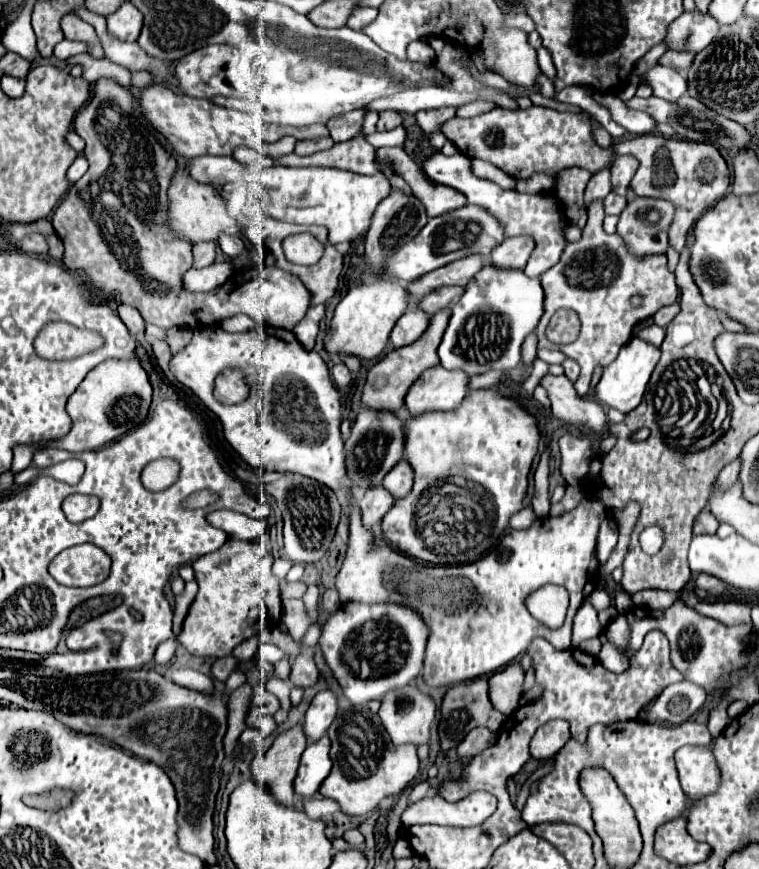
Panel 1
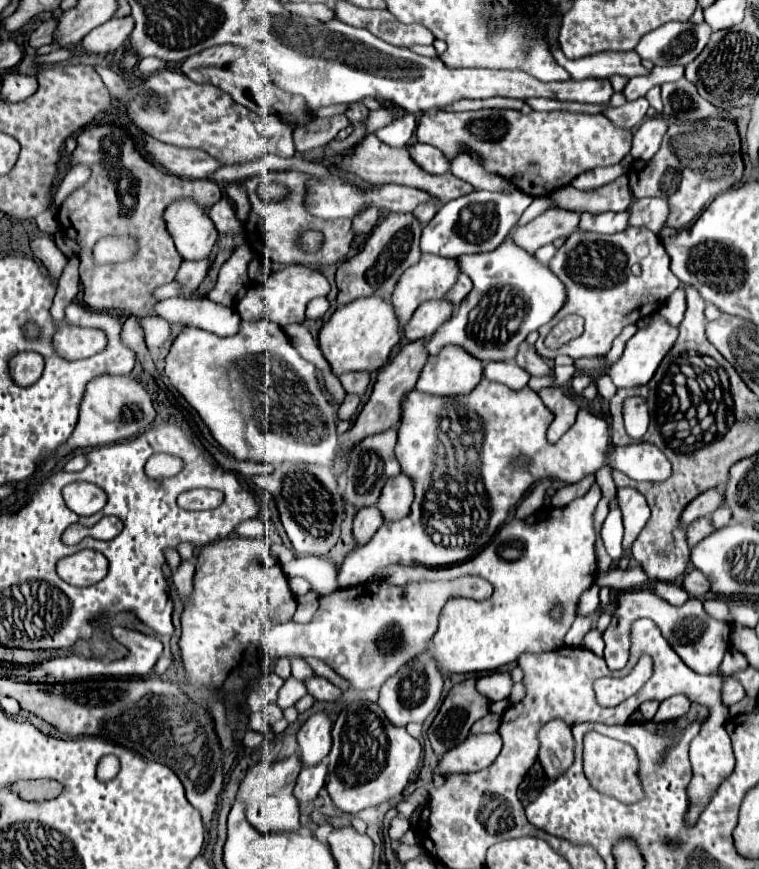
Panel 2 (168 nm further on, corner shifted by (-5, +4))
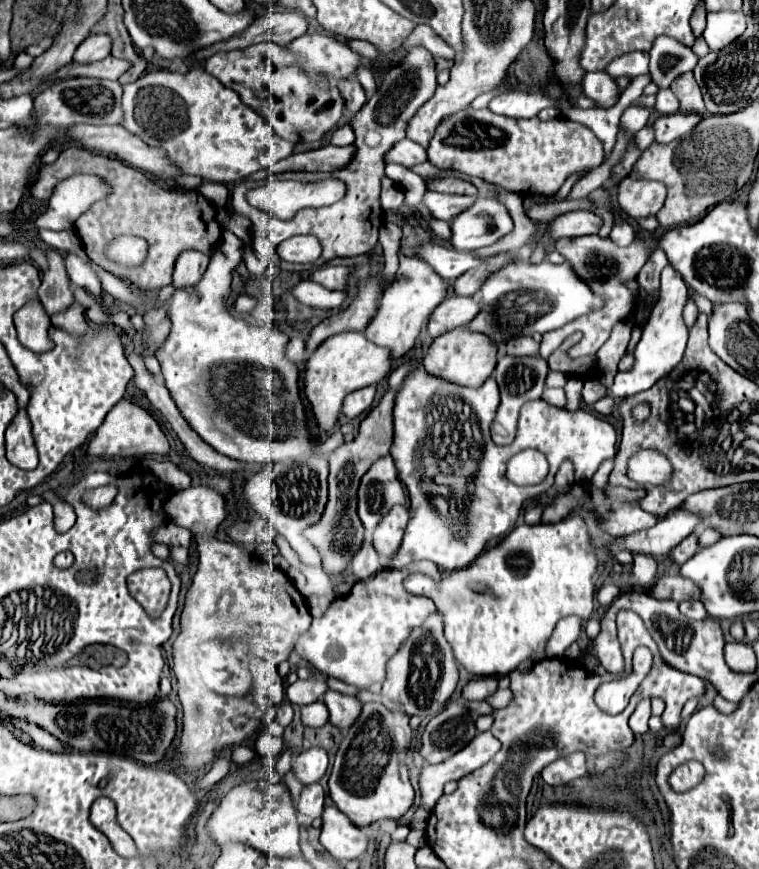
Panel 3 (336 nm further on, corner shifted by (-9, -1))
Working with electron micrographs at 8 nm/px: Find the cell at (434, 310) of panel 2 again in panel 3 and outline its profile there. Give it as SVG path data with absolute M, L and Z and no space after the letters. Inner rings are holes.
M451 295L431 313L427 323L427 333L435 339L447 331L463 327L465 323L469 323L469 319L473 319L473 315L477 315L475 297L461 299L457 295Z

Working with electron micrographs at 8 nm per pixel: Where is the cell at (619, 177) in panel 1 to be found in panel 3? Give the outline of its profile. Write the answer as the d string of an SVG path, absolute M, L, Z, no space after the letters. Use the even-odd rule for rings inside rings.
M673 113L673 115L659 117L653 123L655 143L671 143L673 139L687 133L689 127L697 125L701 119L703 119L703 115L685 115L685 113Z

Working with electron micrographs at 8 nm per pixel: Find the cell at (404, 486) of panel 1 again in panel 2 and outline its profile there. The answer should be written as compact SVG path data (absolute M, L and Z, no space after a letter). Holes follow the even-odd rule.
M399 474L397 478L389 478L389 482L385 484L377 508L381 510L385 522L395 522L409 514L411 502L413 502L413 484L405 474Z

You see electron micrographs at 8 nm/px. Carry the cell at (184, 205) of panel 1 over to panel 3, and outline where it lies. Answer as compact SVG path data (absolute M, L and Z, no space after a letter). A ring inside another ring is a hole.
M187 249L179 255L175 263L175 273L173 273L173 287L193 287L197 279L205 273L209 265L209 255L197 249Z

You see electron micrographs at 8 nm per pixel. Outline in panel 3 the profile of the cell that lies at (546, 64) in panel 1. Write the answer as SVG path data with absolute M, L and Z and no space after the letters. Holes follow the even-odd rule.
M637 51L637 53L627 53L611 63L607 63L605 73L611 77L637 77L649 73L649 53Z

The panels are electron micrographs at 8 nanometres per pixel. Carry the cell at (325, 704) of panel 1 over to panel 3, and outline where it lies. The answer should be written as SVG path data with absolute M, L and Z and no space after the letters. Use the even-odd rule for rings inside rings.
M313 745L297 755L295 765L293 765L293 773L297 775L297 779L303 785L309 785L309 783L315 783L323 777L327 765L329 765L327 751L319 745Z

